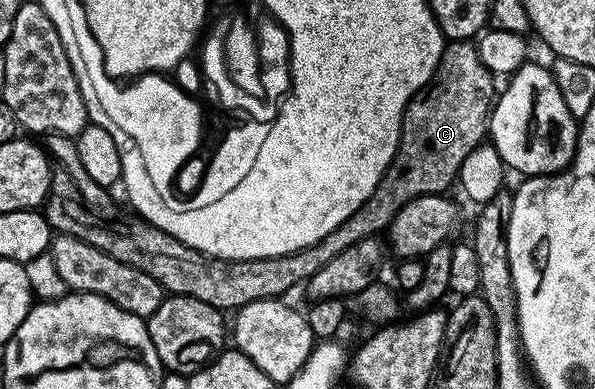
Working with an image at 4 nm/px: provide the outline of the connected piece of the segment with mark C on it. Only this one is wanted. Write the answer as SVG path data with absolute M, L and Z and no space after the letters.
M446 42L437 71L425 86L417 90L401 115L397 152L371 197L367 197L367 201L363 201L363 205L359 205L359 209L351 213L343 225L331 229L323 241L315 241L315 245L307 245L293 255L216 259L214 255L204 255L183 245L183 241L163 233L163 229L140 217L133 217L130 223L112 223L109 217L102 217L82 203L79 189L75 189L75 181L71 181L71 177L60 169L54 170L53 184L49 196L45 198L43 214L57 235L79 237L79 241L95 245L95 249L107 253L107 257L115 257L115 261L123 261L123 265L131 265L131 269L139 269L139 273L155 277L155 281L159 281L169 295L207 301L207 305L216 307L222 313L251 305L251 301L279 299L288 296L292 287L300 288L308 283L315 273L319 273L319 269L323 269L323 265L339 257L339 253L351 249L351 245L380 236L391 225L399 209L415 201L415 197L440 195L458 182L463 161L467 161L467 153L486 142L490 112L495 102L493 81L495 75L480 59L478 48L472 42Z

